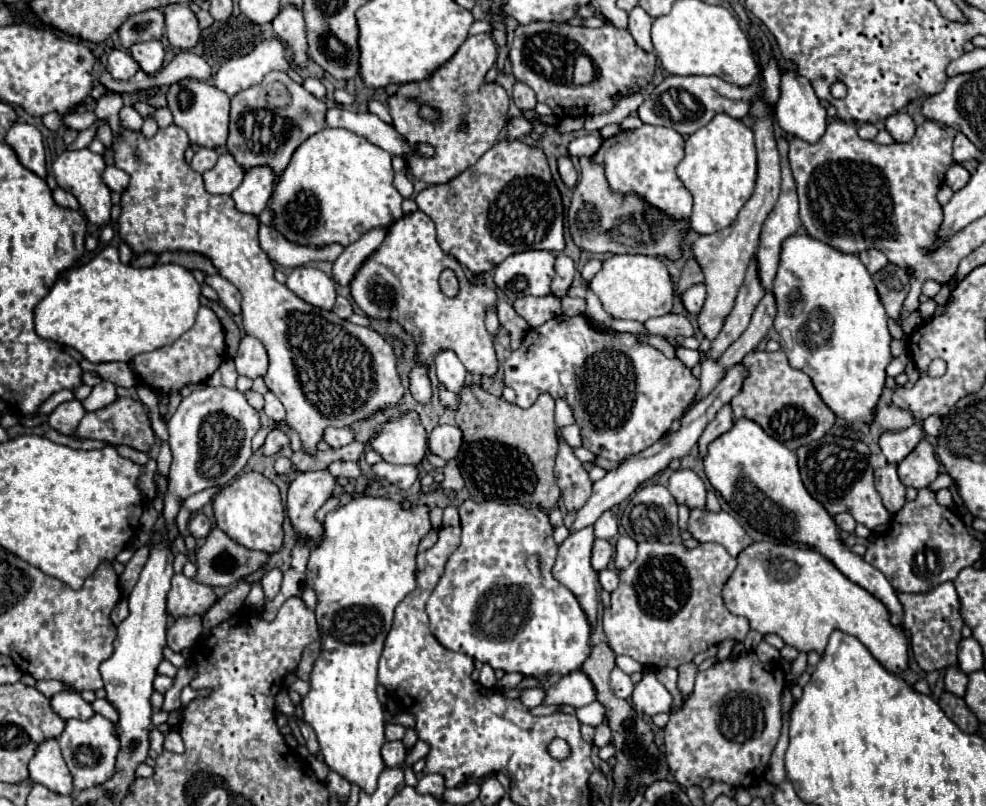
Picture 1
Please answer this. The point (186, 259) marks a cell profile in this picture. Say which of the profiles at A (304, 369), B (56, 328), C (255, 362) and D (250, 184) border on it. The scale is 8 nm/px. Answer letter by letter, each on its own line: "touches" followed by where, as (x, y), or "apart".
A: touches (193, 252)
B: touches (174, 263)
C: apart
D: apart

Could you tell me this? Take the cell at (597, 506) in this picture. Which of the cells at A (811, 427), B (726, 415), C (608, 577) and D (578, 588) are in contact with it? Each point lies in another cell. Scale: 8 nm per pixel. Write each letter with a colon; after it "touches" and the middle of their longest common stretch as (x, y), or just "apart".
A: touches (742, 380)
B: touches (710, 421)
C: apart
D: touches (582, 529)

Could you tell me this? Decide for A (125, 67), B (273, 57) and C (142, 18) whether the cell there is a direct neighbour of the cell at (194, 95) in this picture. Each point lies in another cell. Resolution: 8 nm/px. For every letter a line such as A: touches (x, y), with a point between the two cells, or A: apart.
A: apart
B: touches (219, 89)
C: apart

